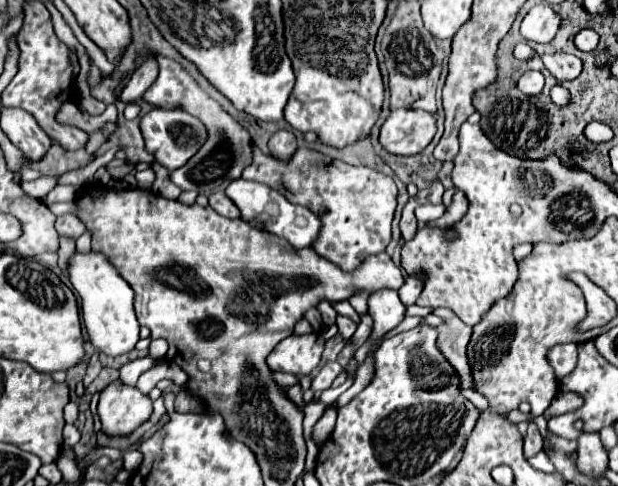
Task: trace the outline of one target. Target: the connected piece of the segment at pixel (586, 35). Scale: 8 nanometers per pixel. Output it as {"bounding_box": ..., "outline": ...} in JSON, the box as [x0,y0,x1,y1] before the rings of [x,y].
{"bounding_box":[575,29,599,51],"outline":[[[581,29],[581,33],[575,37],[575,45],[579,51],[593,51],[599,45],[599,35],[593,29]]]}

